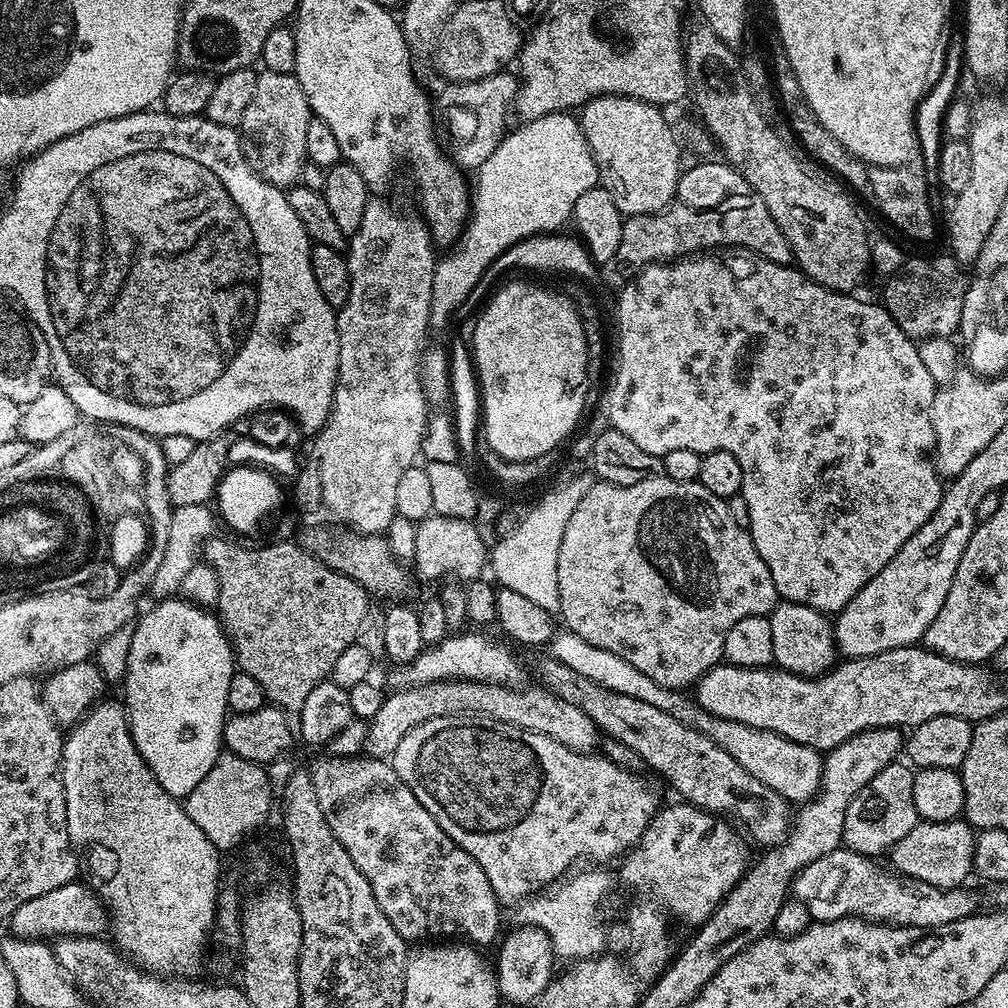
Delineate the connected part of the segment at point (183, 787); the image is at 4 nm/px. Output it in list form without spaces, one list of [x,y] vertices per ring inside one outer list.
[[[183,598],[164,600],[144,617],[141,615],[132,628],[128,669],[122,681],[128,726],[136,749],[150,766],[154,778],[166,794],[183,798],[210,774],[210,766],[222,751],[224,722],[229,715],[228,695],[230,678],[238,670],[232,642],[224,633],[219,615]]]

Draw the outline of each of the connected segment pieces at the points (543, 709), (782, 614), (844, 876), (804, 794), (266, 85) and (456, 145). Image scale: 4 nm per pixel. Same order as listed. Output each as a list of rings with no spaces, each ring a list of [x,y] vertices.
[[[439,680],[433,684],[417,684],[393,691],[393,696],[392,693],[385,695],[382,702],[382,710],[378,710],[378,714],[374,714],[374,718],[368,724],[367,755],[372,758],[391,757],[392,751],[398,746],[400,739],[410,730],[414,730],[414,726],[418,726],[422,722],[430,722],[434,718],[462,716],[465,714],[488,716],[492,720],[501,720],[504,724],[512,724],[515,728],[523,728],[526,732],[546,734],[550,738],[557,740],[559,744],[575,752],[592,752],[595,749],[595,744],[602,739],[602,733],[597,728],[596,723],[584,711],[578,706],[558,698],[543,686],[535,686],[536,688],[528,687],[483,684],[477,680]]]
[[[789,600],[777,603],[768,616],[774,637],[774,664],[799,676],[822,676],[837,663],[836,630],[825,613]]]
[[[841,846],[830,854],[822,854],[822,858],[801,870],[792,882],[791,895],[804,903],[816,922],[858,916],[878,924],[903,924],[913,930],[927,930],[961,920],[977,911],[976,896],[967,892],[967,887],[930,886],[930,882],[901,876],[876,863],[880,862]]]
[[[564,630],[553,636],[550,654],[558,662],[562,662],[562,666],[570,666],[574,674],[582,674],[582,678],[590,678],[590,682],[598,682],[598,686],[606,686],[606,690],[614,690],[618,694],[626,694],[642,702],[650,702],[650,706],[670,714],[670,718],[678,718],[682,726],[690,726],[706,734],[715,744],[722,746],[722,750],[726,750],[726,754],[730,754],[730,758],[734,758],[734,762],[738,762],[738,766],[742,766],[746,774],[758,778],[762,786],[774,790],[783,800],[800,806],[820,791],[824,762],[821,753],[816,749],[765,728],[751,728],[738,722],[717,720],[716,717],[704,712],[687,691],[658,686],[654,678],[646,678],[646,674],[630,666],[626,658],[618,654],[610,654],[610,650],[601,650],[599,646],[590,646],[586,638],[578,638],[578,634],[573,632]]]
[[[261,71],[256,77],[254,98],[246,106],[238,125],[240,142],[244,146],[244,157],[263,180],[281,190],[299,183],[304,172],[304,159],[327,170],[341,163],[338,142],[334,130],[326,122],[315,119],[306,102],[306,94],[293,74],[274,74]]]
[[[505,70],[481,80],[462,80],[443,85],[445,88],[440,92],[438,112],[443,127],[444,124],[448,127],[448,140],[453,148],[451,151],[460,169],[478,170],[482,162],[486,162],[486,158],[490,158],[490,154],[494,154],[496,147],[504,141],[510,128],[508,115],[513,115],[516,95],[520,89],[519,79],[510,73],[511,71]]]

